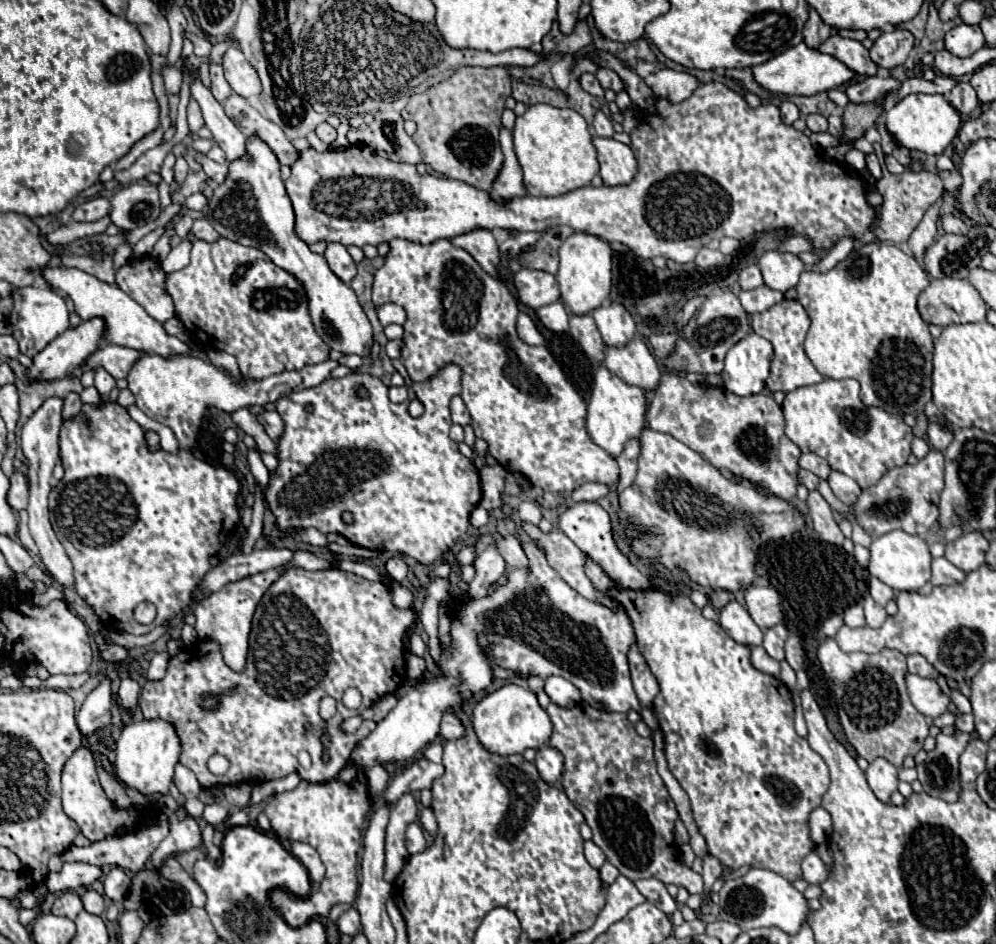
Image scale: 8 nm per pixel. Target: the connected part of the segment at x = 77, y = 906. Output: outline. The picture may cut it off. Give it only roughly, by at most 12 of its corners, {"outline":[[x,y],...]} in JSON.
{"outline":[[65,891],[53,901],[51,913],[75,919],[83,909],[77,891]]}

